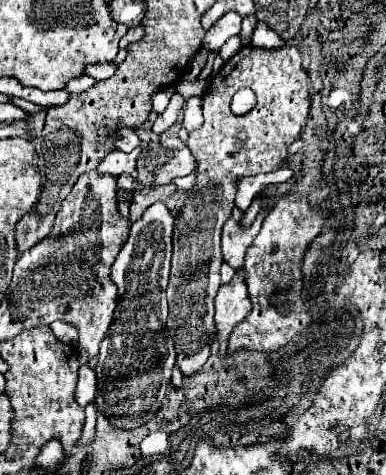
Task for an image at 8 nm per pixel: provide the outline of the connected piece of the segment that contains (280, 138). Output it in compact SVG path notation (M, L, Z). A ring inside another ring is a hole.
M244 46L232 60L228 60L222 70L208 84L204 98L204 124L202 128L190 132L188 148L198 160L198 178L194 186L182 192L176 200L174 208L174 254L172 254L172 272L170 284L166 290L170 304L168 332L174 340L174 348L178 354L178 368L184 376L192 376L202 370L210 356L210 344L214 342L216 326L214 326L214 298L220 288L220 232L224 222L232 216L234 198L236 198L236 182L244 176L256 176L262 172L278 170L286 158L290 144L300 136L302 126L306 124L306 116L310 110L310 88L308 88L308 72L302 66L302 56L296 46L284 46L276 50ZM250 88L256 92L256 106L244 116L234 116L230 110L230 100L236 90Z

